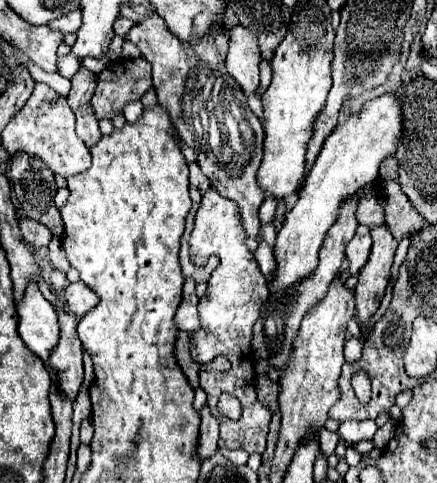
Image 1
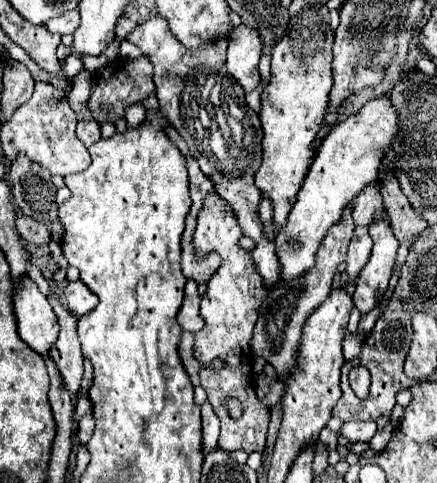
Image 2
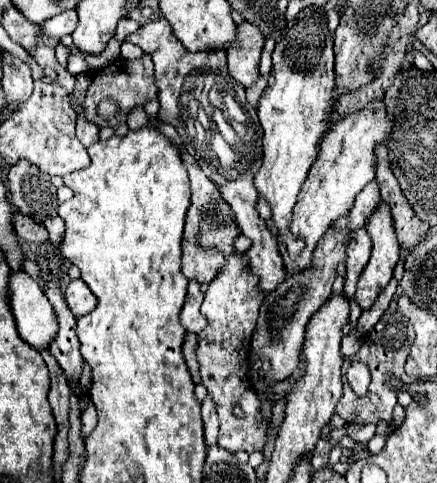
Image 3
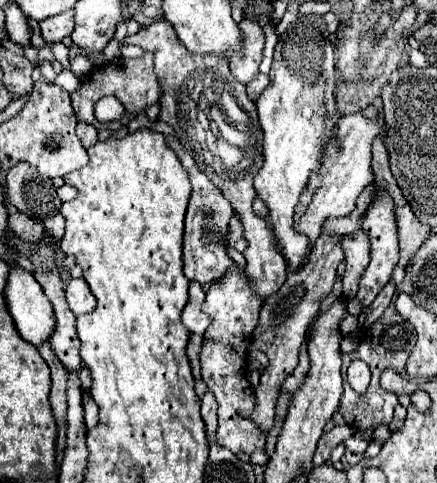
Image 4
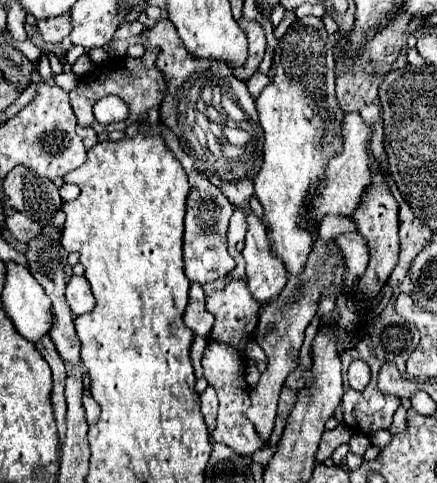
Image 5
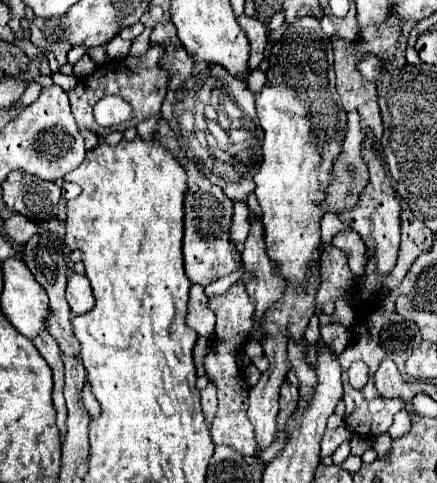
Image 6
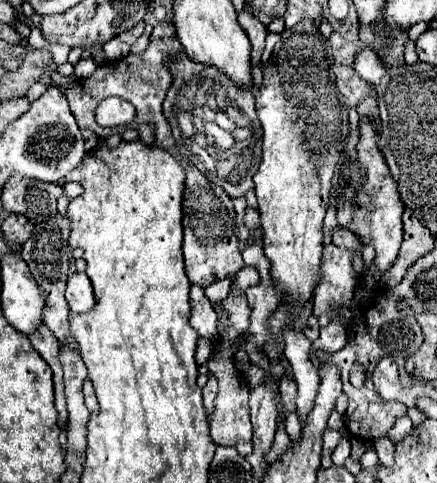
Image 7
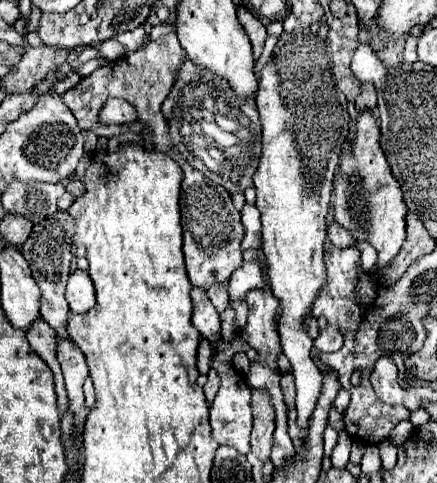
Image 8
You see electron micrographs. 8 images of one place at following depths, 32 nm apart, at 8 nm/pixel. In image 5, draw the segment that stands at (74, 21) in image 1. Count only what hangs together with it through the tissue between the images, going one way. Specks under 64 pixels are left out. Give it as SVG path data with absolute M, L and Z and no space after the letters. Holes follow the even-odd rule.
M68 14L36 20L36 25L42 35L42 39L46 43L61 43L70 34L70 18L68 18Z

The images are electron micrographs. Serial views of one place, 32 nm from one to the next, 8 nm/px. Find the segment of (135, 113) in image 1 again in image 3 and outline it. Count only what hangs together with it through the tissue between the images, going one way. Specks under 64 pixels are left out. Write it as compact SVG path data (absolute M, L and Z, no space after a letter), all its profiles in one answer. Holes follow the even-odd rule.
M136 108L136 110L128 116L128 128L130 128L130 130L138 130L138 128L144 128L144 126L150 126L150 120L148 120L144 108Z

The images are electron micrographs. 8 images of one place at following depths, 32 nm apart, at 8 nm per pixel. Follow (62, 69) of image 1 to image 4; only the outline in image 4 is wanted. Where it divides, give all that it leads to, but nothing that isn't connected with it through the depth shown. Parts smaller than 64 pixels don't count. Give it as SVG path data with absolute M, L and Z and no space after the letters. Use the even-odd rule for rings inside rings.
M80 54L80 56L76 56L76 58L70 62L70 70L72 70L76 76L84 76L84 74L88 74L88 72L92 70L92 62L88 60L86 54Z

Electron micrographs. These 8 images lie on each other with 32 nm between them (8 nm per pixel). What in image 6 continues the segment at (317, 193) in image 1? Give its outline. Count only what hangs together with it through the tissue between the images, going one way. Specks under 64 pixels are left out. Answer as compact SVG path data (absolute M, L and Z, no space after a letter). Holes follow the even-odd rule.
M352 110L348 112L348 128L346 128L342 152L332 168L334 176L328 188L324 210L332 210L338 214L346 208L354 208L358 202L358 194L368 184L368 170L360 156L362 138L364 138L364 130L360 124L360 116L356 110Z

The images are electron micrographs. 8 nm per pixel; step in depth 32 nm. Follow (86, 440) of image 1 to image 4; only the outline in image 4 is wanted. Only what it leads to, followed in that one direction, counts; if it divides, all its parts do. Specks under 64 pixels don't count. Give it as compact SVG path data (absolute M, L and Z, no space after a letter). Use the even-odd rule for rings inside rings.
M84 392L84 420L86 420L88 430L94 428L98 422L98 408L96 408L96 402L92 400L90 392Z

